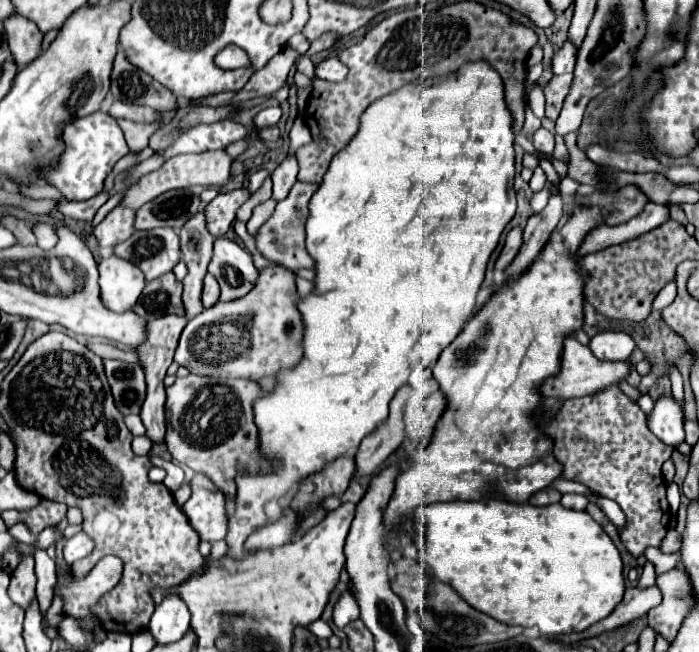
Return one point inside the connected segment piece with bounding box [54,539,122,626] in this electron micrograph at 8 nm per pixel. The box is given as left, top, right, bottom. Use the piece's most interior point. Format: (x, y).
(79, 595)

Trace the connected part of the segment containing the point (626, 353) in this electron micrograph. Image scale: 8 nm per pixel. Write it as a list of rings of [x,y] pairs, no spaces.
[[[604,330],[598,332],[592,340],[590,340],[590,350],[596,358],[600,360],[628,360],[632,350],[636,348],[636,342],[632,340],[630,334],[626,332],[612,332],[612,330]]]

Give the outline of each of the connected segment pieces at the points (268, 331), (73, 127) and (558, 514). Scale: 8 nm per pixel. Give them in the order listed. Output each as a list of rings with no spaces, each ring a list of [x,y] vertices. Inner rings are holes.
[[[282,266],[266,268],[256,288],[244,298],[218,302],[188,322],[174,360],[198,376],[250,378],[272,376],[282,366],[294,366],[302,358],[302,320],[296,310],[294,274]]]
[[[94,112],[90,116],[74,120],[64,128],[62,138],[66,142],[66,150],[58,158],[58,164],[46,174],[48,174],[48,182],[56,186],[62,192],[62,196],[68,200],[88,200],[100,194],[104,188],[104,180],[114,168],[114,164],[130,152],[124,132],[118,126],[116,118],[104,112]]]
[[[496,498],[438,502],[416,514],[420,562],[428,566],[440,582],[450,584],[476,610],[506,622],[508,626],[538,628],[544,636],[584,632],[604,620],[624,598],[622,558],[610,536],[588,512],[568,510],[560,504],[532,506],[512,504]]]

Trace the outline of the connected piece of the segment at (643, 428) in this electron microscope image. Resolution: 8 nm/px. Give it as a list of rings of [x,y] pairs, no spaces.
[[[612,386],[596,396],[566,400],[554,422],[542,428],[554,438],[554,456],[562,464],[562,478],[580,482],[614,500],[628,518],[626,532],[634,548],[658,548],[670,524],[662,464],[674,448],[660,442],[648,430],[640,406],[618,386]]]

